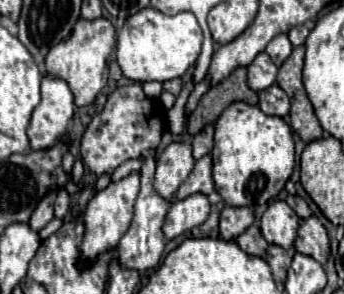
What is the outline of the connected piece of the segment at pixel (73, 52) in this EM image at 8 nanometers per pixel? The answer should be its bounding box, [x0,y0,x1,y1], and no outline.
[47,17,115,105]

